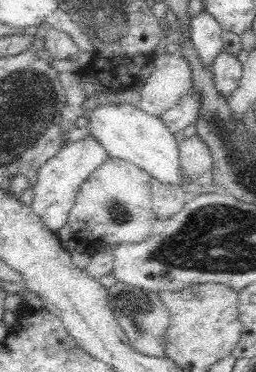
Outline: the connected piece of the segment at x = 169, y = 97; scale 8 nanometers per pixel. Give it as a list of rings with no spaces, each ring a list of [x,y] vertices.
[[[159,51],[151,61],[155,67],[148,79],[139,83],[141,99],[137,105],[148,115],[161,117],[165,111],[178,105],[180,99],[192,89],[192,71],[188,61],[177,53],[171,55]]]

